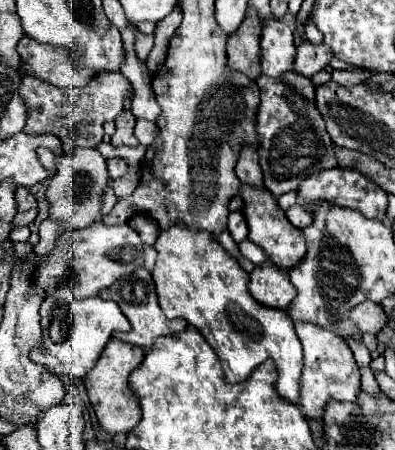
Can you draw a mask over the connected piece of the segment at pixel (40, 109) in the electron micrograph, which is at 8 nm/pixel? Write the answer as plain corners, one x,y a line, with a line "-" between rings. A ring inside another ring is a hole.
122,72
96,74
88,86
80,86
80,88
56,88
40,78
24,76
18,88
18,94
24,100
24,106
28,110
26,126
22,132
30,136
52,134
60,138
66,154
74,152
74,144
96,146
102,142
102,136
104,136
102,124
106,120
116,120
130,92
132,92
132,84

